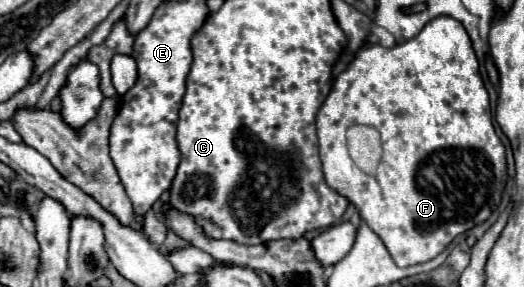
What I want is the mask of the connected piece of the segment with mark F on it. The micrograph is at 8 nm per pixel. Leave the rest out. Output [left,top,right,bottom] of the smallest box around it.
[317,16,507,268]

